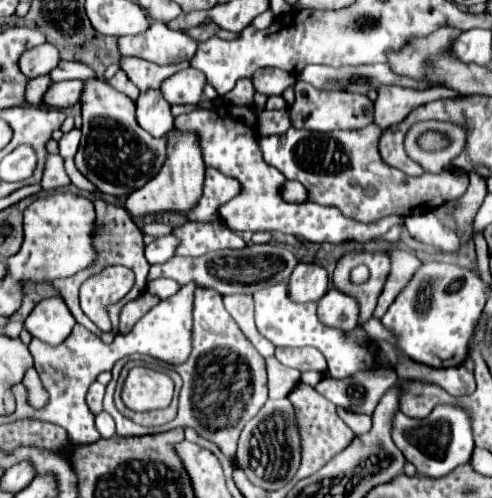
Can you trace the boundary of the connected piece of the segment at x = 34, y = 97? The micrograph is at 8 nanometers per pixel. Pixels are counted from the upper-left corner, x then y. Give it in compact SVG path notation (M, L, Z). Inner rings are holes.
M38 76L38 78L32 78L32 80L28 82L28 88L26 88L26 100L28 100L28 104L40 106L42 100L44 100L44 94L48 92L50 86L52 86L50 76Z

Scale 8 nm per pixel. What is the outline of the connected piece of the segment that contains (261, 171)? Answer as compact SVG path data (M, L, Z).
M218 104L214 108L198 108L196 112L182 114L176 118L176 128L186 132L196 132L200 136L200 146L204 154L206 166L214 166L226 176L236 178L242 184L242 192L232 198L228 204L220 208L220 218L228 224L234 232L282 232L292 234L310 242L368 242L386 234L392 226L402 224L404 218L400 216L386 216L376 224L360 224L352 218L344 218L342 212L334 206L320 206L314 202L306 204L290 204L282 198L282 186L286 176L280 174L274 166L266 164L262 152L256 144L256 110L252 106L234 106L234 104Z

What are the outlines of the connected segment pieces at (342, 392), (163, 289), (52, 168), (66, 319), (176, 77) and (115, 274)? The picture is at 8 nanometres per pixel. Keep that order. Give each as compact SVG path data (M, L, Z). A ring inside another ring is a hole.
M378 368L370 372L358 372L344 380L322 380L318 382L316 392L320 392L326 400L348 412L372 416L382 394L392 384L396 384L396 372L392 368L390 372Z
M158 278L158 280L148 282L148 292L152 292L158 298L170 298L178 290L180 290L180 286L174 280L170 280L170 278Z
M48 154L46 166L44 166L44 178L42 178L42 188L44 190L56 190L66 184L70 184L70 178L64 172L62 158L58 154Z
M60 296L42 300L24 322L24 328L34 338L50 346L62 344L70 336L74 326L76 326L76 320Z
M194 68L180 70L162 82L160 92L168 104L198 104L202 100L202 88L206 78Z
M110 266L104 268L100 274L88 278L80 288L80 306L82 312L88 316L94 324L108 332L110 318L108 318L108 306L110 302L122 300L126 292L132 288L132 272L124 266Z

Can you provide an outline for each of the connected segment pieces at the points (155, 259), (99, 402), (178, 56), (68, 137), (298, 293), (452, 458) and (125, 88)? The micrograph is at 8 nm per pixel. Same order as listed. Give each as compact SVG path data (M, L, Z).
M174 234L162 236L162 238L154 238L148 246L146 246L146 260L150 264L164 264L168 262L178 248L178 238Z
M94 382L86 394L86 402L92 410L92 414L98 414L103 411L103 398L105 394L106 386L100 384L100 382Z
M154 22L142 34L122 36L118 46L122 56L136 56L166 66L192 60L198 48L198 40L194 40L188 32L172 30L162 22Z
M70 130L68 134L64 134L60 140L58 140L58 150L60 150L60 156L62 158L74 158L76 150L78 150L78 142L80 142L80 130Z
M300 262L290 276L288 290L296 302L318 302L328 290L328 272L322 266Z
M440 404L424 420L414 420L398 412L394 418L392 436L394 436L396 446L404 454L406 462L412 462L418 474L428 476L428 478L442 478L450 474L454 468L466 464L474 450L472 416L466 408L458 404Z
M118 70L116 74L114 74L114 78L110 78L108 80L108 84L112 86L112 88L116 88L118 92L122 92L122 94L126 94L126 96L130 96L132 100L136 100L138 98L138 94L140 94L140 90L128 80L128 76L124 76L124 72L122 70Z

